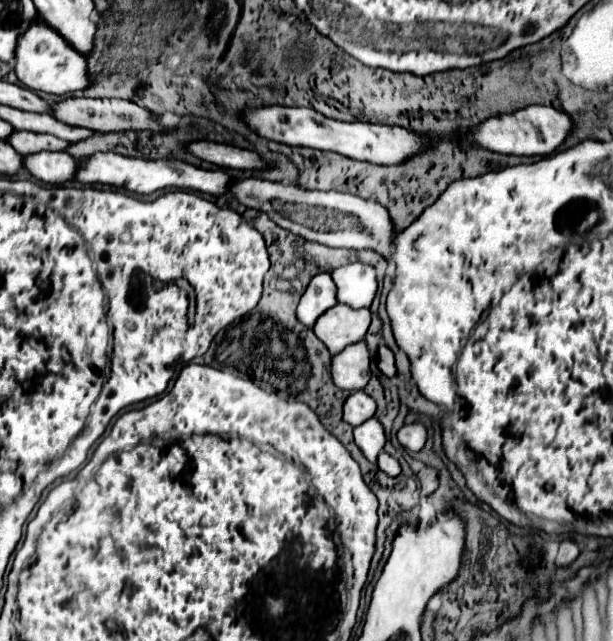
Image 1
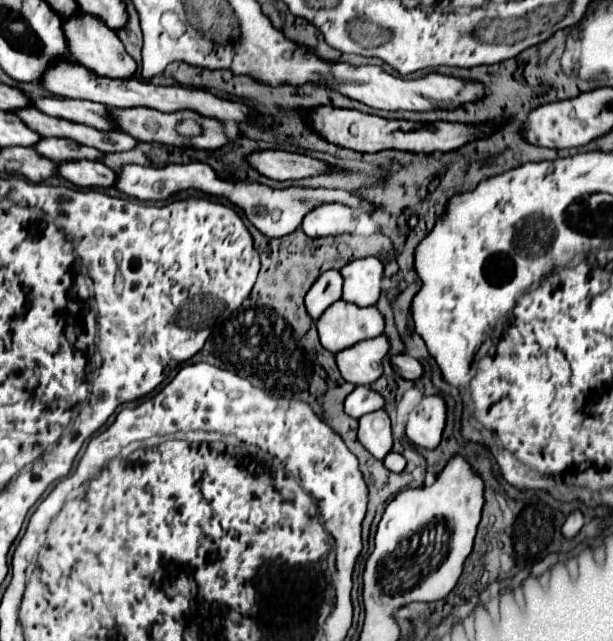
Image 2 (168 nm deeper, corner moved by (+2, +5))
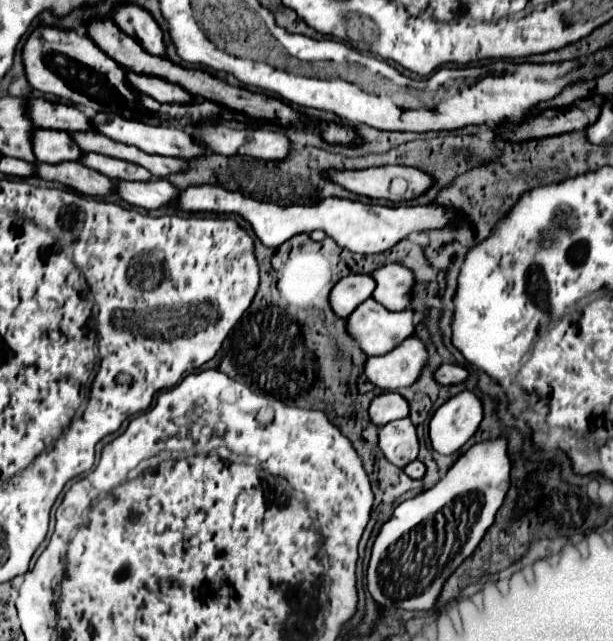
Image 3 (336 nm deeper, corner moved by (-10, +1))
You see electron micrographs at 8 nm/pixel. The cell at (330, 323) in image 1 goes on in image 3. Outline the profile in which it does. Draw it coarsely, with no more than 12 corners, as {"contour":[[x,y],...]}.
{"contour":[[366,299],[348,331],[368,357],[386,355],[416,331],[414,311]]}

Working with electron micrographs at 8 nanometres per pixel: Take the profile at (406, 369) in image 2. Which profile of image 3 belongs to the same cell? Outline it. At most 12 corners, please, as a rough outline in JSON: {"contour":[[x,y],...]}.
{"contour":[[444,363],[436,371],[436,381],[442,385],[462,383],[470,371],[460,365]]}

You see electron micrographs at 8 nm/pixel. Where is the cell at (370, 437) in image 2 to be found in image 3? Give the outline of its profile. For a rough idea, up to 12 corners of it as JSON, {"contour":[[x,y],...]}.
{"contour":[[410,419],[380,427],[380,449],[402,469],[418,457]]}

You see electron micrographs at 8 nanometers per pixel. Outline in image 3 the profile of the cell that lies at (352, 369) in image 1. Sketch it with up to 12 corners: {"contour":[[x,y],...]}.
{"contour":[[422,339],[368,357],[366,377],[380,389],[414,385],[428,363]]}

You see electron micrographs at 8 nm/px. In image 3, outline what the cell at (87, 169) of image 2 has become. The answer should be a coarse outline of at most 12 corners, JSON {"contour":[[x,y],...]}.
{"contour":[[164,179],[116,181],[122,199],[136,207],[174,205],[180,191]]}

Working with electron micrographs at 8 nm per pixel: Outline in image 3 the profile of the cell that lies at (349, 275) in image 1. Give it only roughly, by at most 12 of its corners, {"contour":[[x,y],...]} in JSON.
{"contour":[[398,263],[372,273],[374,299],[390,311],[410,309],[414,273]]}

